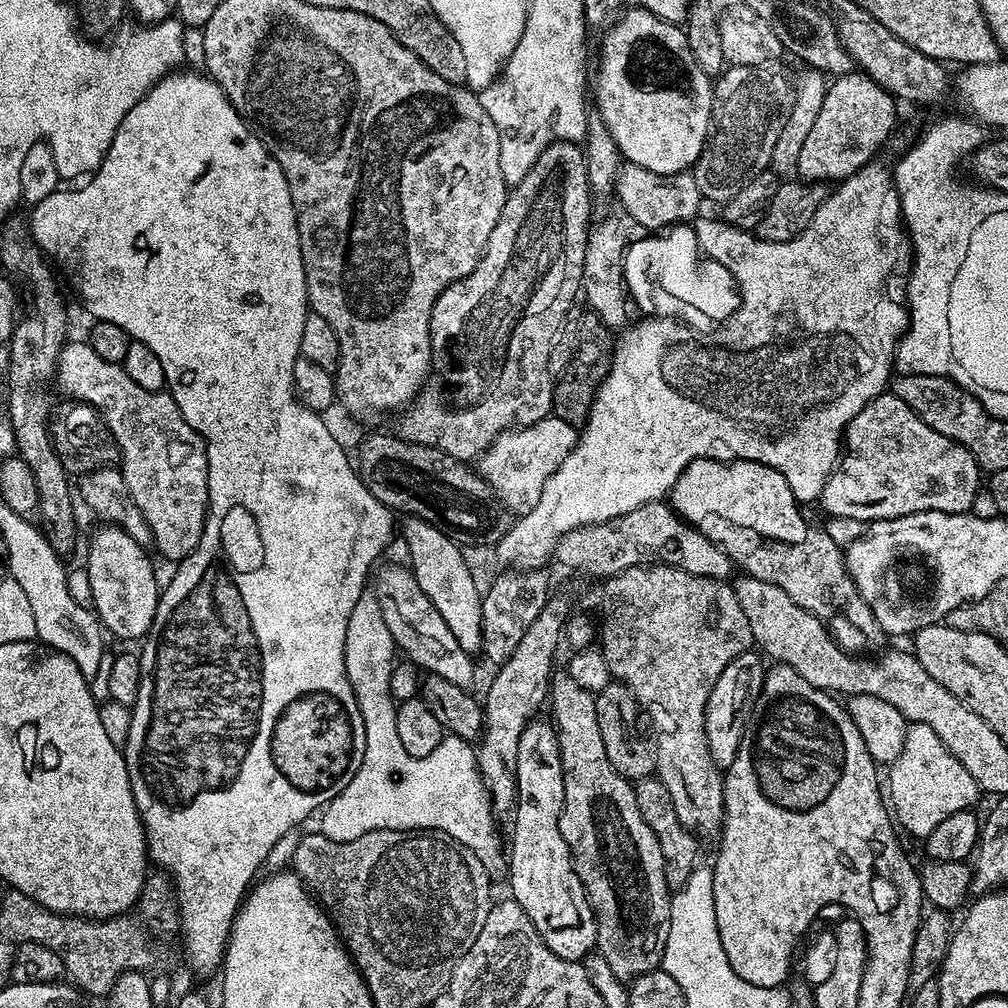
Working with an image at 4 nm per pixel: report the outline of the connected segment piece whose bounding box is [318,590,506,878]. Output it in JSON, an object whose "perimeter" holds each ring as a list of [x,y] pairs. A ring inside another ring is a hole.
{"perimeter":[[[365,590],[358,602],[354,602],[354,610],[350,614],[350,622],[346,626],[346,646],[344,647],[344,661],[346,662],[346,674],[350,678],[350,686],[355,692],[355,698],[358,702],[359,709],[362,710],[362,718],[366,726],[366,742],[370,749],[370,766],[361,768],[359,776],[352,779],[352,784],[346,786],[343,798],[332,800],[329,804],[324,805],[319,813],[318,824],[319,831],[323,832],[326,838],[330,838],[334,842],[350,842],[354,838],[362,838],[362,834],[370,834],[374,830],[394,830],[395,832],[414,832],[417,830],[427,830],[429,832],[445,832],[450,838],[454,838],[458,842],[462,842],[462,846],[466,846],[476,857],[482,862],[482,866],[488,872],[489,877],[503,877],[506,872],[506,852],[500,849],[500,832],[496,829],[497,813],[492,807],[492,798],[488,795],[488,787],[484,785],[484,780],[480,776],[480,771],[476,765],[476,748],[467,740],[463,740],[460,736],[451,734],[445,735],[443,742],[436,748],[434,754],[423,756],[422,758],[414,758],[410,754],[406,754],[406,750],[402,750],[402,738],[398,738],[398,730],[396,729],[396,705],[397,701],[393,699],[391,694],[391,674],[394,667],[395,656],[398,656],[398,649],[394,638],[391,637],[390,629],[383,621],[382,609],[379,606],[379,598],[376,597],[375,591]]]}

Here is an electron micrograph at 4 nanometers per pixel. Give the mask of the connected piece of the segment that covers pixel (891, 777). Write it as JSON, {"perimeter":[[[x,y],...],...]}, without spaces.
{"perimeter":[[[909,723],[902,754],[887,769],[886,796],[894,820],[912,836],[927,838],[938,826],[949,823],[958,812],[964,812],[982,796],[980,787],[970,778],[966,766],[942,746],[942,738],[925,724]]]}

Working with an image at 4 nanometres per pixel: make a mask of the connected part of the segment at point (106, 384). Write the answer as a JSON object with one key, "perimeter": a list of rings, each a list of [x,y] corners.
{"perimeter":[[[87,342],[65,343],[56,363],[55,387],[65,392],[72,402],[88,404],[97,408],[106,422],[110,434],[114,434],[120,448],[119,467],[122,469],[130,496],[141,510],[146,525],[152,531],[151,543],[171,562],[185,560],[198,546],[202,538],[204,520],[208,516],[208,459],[204,440],[182,418],[182,410],[174,402],[167,390],[151,392],[142,390],[138,382],[126,374],[120,364],[111,364],[100,358]]]}

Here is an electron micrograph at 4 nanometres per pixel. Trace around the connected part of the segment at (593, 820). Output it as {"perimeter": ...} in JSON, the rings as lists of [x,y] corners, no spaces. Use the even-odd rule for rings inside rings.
{"perimeter":[[[556,670],[552,674],[550,685],[551,723],[556,729],[562,758],[564,775],[564,793],[562,794],[562,814],[558,818],[558,830],[562,830],[562,842],[572,855],[572,865],[582,882],[584,892],[592,904],[592,913],[596,916],[596,947],[604,964],[623,982],[637,980],[642,974],[657,971],[661,967],[660,959],[670,945],[672,919],[670,918],[670,889],[664,873],[662,846],[654,838],[654,830],[642,818],[638,810],[636,789],[633,781],[628,780],[614,766],[610,766],[610,757],[606,755],[606,745],[602,743],[602,734],[598,734],[598,714],[596,697],[588,692],[567,670]]]}

